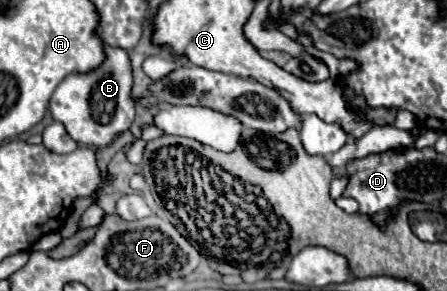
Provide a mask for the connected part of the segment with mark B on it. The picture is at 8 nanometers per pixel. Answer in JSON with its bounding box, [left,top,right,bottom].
[49,45,135,147]

